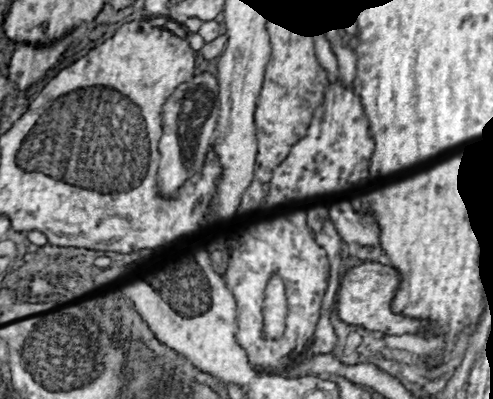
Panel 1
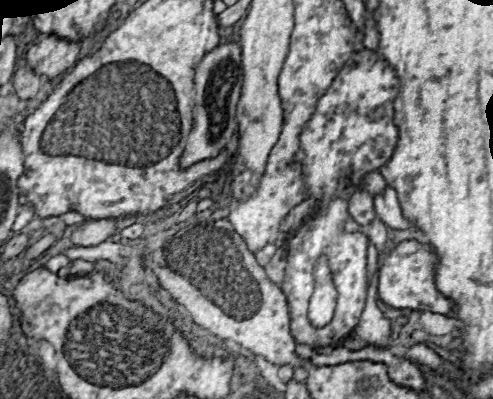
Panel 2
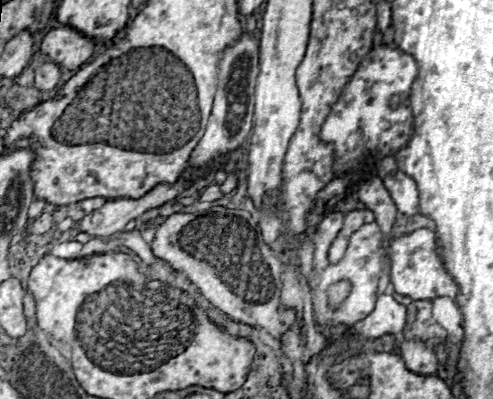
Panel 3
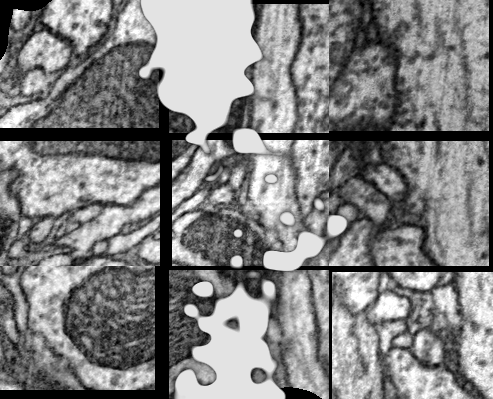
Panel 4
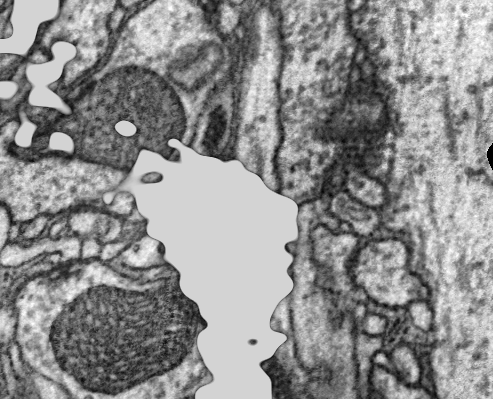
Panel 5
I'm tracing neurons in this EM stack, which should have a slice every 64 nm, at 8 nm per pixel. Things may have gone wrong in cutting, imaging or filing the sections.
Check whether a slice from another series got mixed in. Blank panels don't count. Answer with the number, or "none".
none

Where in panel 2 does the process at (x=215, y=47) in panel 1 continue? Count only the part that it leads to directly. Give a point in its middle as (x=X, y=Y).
(x=233, y=14)

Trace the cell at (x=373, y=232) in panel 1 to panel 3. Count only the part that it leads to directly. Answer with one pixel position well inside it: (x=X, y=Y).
(x=404, y=190)

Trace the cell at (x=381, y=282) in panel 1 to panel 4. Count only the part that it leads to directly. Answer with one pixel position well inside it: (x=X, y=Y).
(x=397, y=255)

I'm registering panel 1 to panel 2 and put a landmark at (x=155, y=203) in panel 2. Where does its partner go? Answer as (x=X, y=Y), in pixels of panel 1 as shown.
(x=126, y=241)

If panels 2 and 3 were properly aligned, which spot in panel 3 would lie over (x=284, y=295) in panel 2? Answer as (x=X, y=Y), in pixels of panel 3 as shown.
(x=301, y=283)

